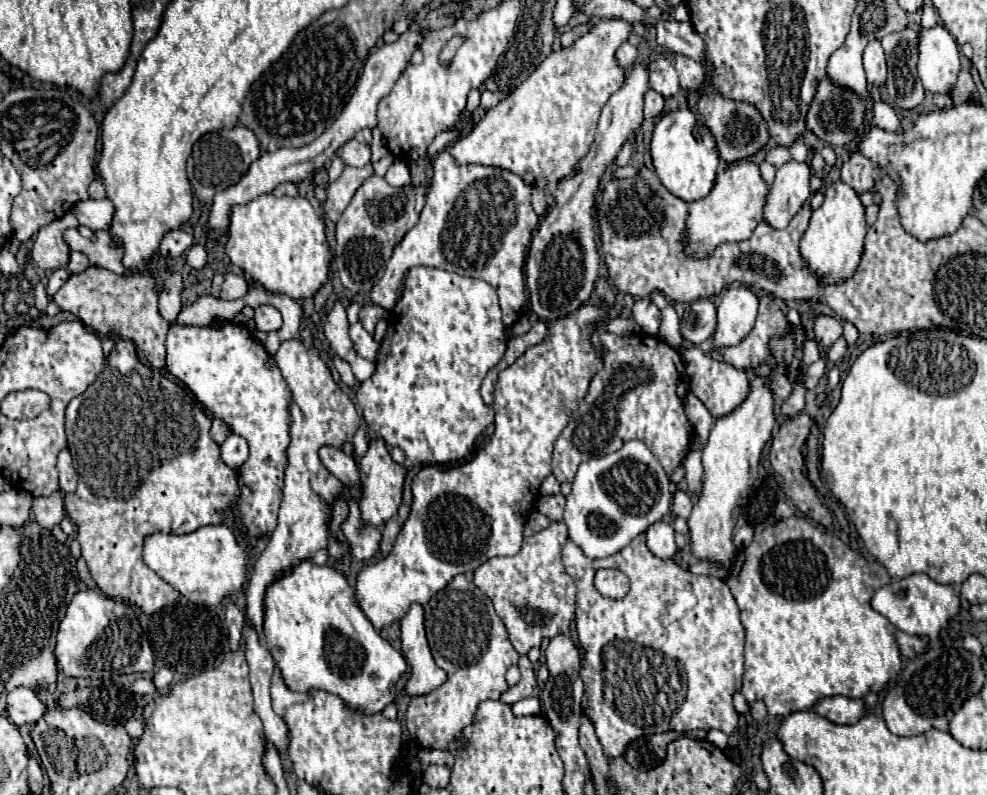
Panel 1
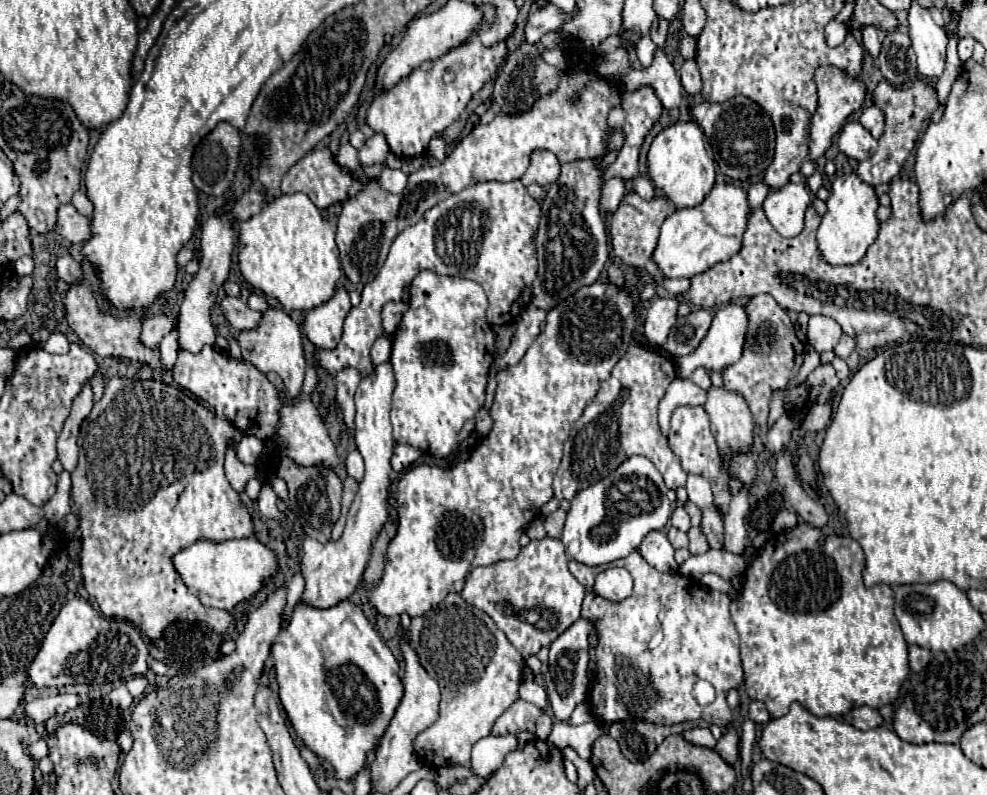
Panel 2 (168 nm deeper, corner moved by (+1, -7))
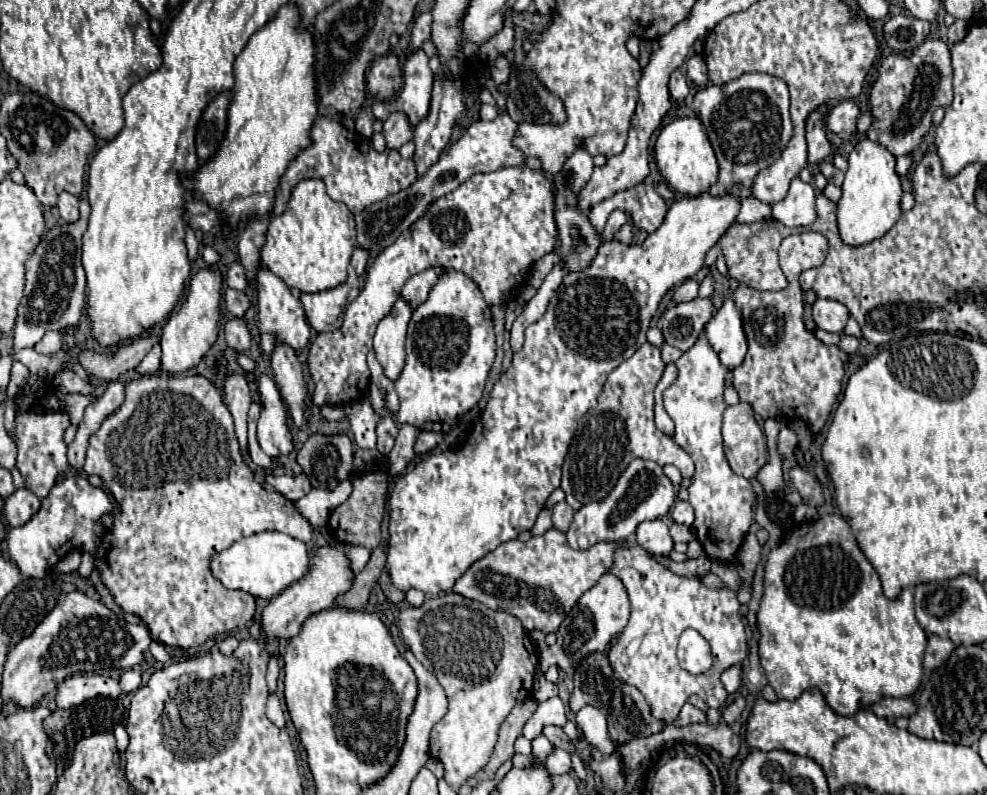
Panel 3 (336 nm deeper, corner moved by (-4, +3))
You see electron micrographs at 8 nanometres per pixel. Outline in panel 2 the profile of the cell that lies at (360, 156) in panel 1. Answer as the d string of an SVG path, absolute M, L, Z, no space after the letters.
M374 134L366 140L364 148L360 150L360 162L362 164L382 164L386 162L386 156L390 154L390 146L386 142L384 134Z

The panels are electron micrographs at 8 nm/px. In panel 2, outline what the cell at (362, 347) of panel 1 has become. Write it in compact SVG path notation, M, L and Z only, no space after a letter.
M520 180L474 184L474 186L464 188L458 194L450 196L448 200L436 204L434 208L430 208L424 214L424 218L420 222L416 222L414 226L408 226L406 230L402 230L396 236L396 240L390 246L390 252L388 252L384 266L380 268L376 278L364 286L360 304L356 308L352 308L350 314L346 316L344 334L342 334L338 346L332 350L316 348L316 354L314 354L316 364L332 376L344 368L356 368L362 376L370 374L374 370L370 364L370 348L372 348L374 340L384 334L382 318L380 318L382 306L390 300L400 302L404 298L404 290L410 286L410 282L414 280L414 276L420 270L432 270L436 274L460 276L460 278L468 278L468 280L478 282L488 296L486 318L488 318L490 326L512 324L516 320L516 316L520 314L522 306L526 304L526 298L530 302L530 288L532 288L532 282L534 282L536 270L538 270L536 238L534 238L536 230L538 230L538 218L540 218L540 202L526 192L526 188Z

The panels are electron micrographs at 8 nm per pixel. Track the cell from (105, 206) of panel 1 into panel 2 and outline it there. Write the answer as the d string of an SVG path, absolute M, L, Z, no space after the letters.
M66 204L58 208L58 220L54 230L72 244L86 242L90 238L90 220L78 214L78 210L72 204Z

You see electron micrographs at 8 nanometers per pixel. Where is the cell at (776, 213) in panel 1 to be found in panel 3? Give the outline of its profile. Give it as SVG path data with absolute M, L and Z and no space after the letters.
M801 178L791 180L787 196L773 204L773 218L789 228L809 226L815 220L815 190Z

